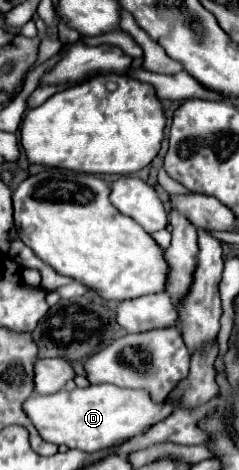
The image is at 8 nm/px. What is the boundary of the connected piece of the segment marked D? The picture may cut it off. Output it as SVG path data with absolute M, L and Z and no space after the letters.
M112 384L76 388L72 392L56 392L50 396L34 394L24 402L24 412L38 428L40 436L54 444L66 444L68 448L78 448L82 452L98 452L130 440L150 428L152 424L164 420L172 414L172 404L156 404L146 390L126 390Z

